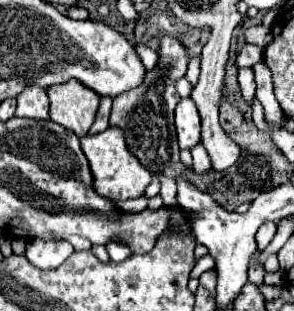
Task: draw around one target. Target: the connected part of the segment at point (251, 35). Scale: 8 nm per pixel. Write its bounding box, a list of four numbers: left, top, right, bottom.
[244,25,273,48]

